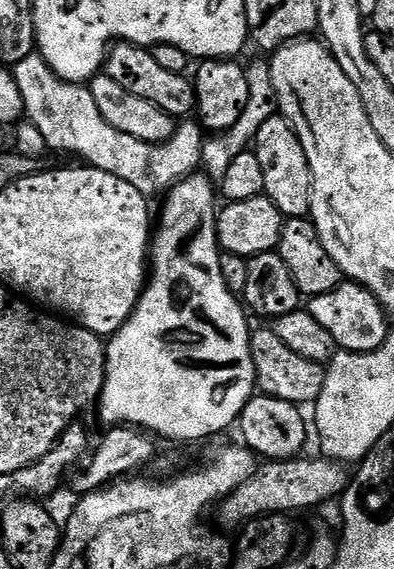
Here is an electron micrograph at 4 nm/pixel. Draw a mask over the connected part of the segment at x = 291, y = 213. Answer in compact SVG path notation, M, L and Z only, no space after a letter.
M280 114L269 117L261 126L253 142L253 150L257 161L261 164L261 174L265 176L263 194L277 205L277 209L287 219L305 219L311 213L311 170L309 157L305 157L305 149L301 149L301 141L291 127L291 122Z

